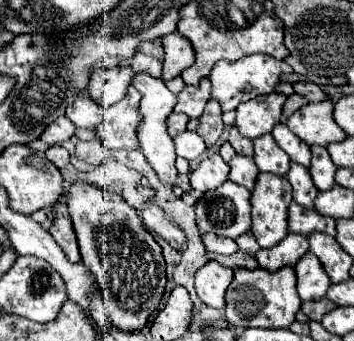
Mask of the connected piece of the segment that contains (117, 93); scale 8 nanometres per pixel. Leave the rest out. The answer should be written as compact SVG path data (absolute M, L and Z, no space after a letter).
M127 65L113 67L113 69L99 67L91 73L87 93L101 109L107 109L127 95L127 87L131 85L131 77L133 77L133 71Z

